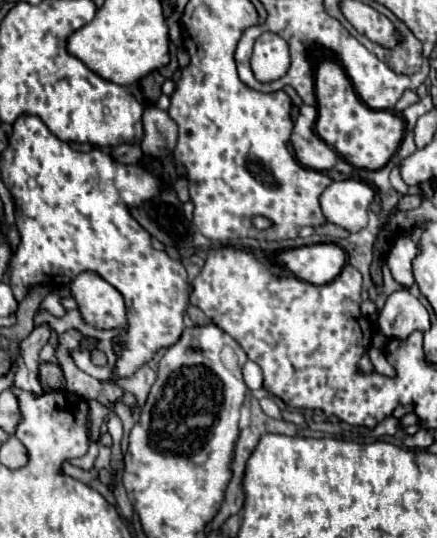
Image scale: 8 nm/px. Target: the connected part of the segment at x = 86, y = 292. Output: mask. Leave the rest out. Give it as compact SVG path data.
M85 271L71 281L71 295L79 305L83 321L95 329L125 329L127 309L123 295L97 273Z

